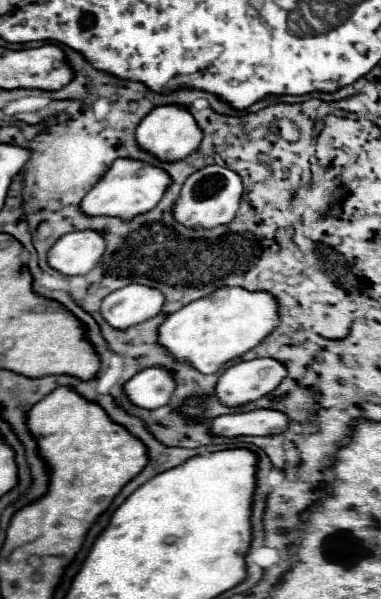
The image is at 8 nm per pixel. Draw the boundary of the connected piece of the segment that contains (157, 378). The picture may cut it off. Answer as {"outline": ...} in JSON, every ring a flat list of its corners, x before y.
{"outline":[[155,368,141,370,123,384,123,394,127,396,127,400,133,406,145,410,155,410,165,406,171,400,173,390,175,390,173,374]]}

